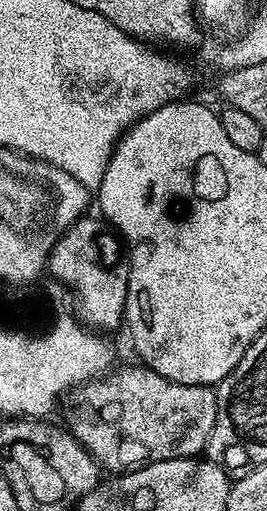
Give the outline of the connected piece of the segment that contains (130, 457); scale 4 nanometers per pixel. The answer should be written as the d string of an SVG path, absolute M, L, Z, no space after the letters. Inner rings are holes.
M146 365L123 367L84 383L74 392L75 400L67 411L66 430L71 432L87 452L99 462L107 473L135 471L157 461L189 459L204 450L213 433L213 421L217 421L217 401L211 387L201 385L181 385L161 377Z

